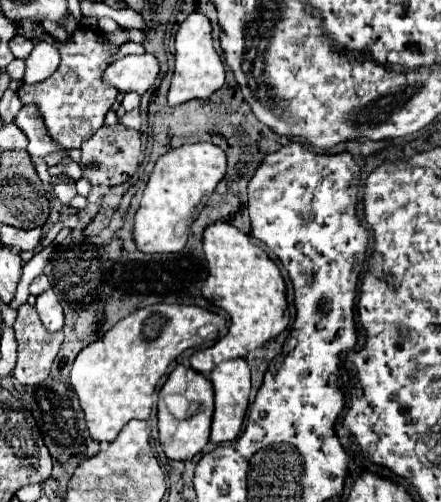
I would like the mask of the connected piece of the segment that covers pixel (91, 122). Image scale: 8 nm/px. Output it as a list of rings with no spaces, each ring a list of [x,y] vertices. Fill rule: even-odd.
[[[76,29],[68,37],[68,41],[58,43],[58,51],[62,55],[62,61],[54,75],[36,85],[22,85],[18,93],[22,105],[38,107],[48,135],[58,145],[70,149],[80,147],[82,141],[90,139],[104,125],[104,117],[116,101],[118,91],[102,83],[102,73],[118,47],[106,45],[94,29]]]

